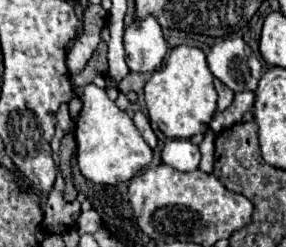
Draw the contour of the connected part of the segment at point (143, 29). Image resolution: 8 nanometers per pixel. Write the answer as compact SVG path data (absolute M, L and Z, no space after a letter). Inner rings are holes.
M146 16L142 20L134 18L126 32L124 32L124 50L126 50L126 64L130 68L130 72L156 72L158 68L162 68L164 64L164 58L168 54L168 42L162 34L162 28L156 20L156 16Z

